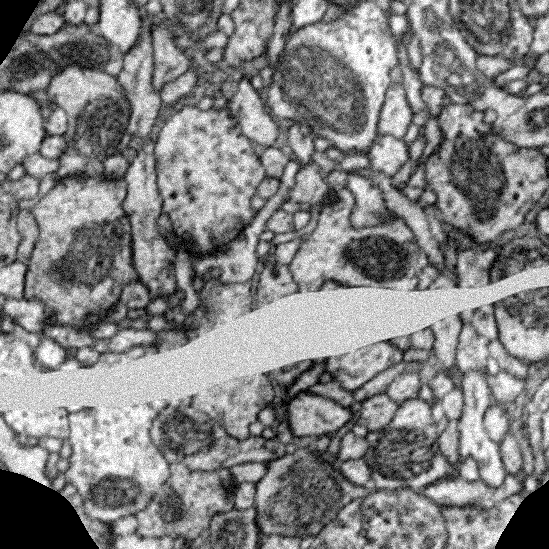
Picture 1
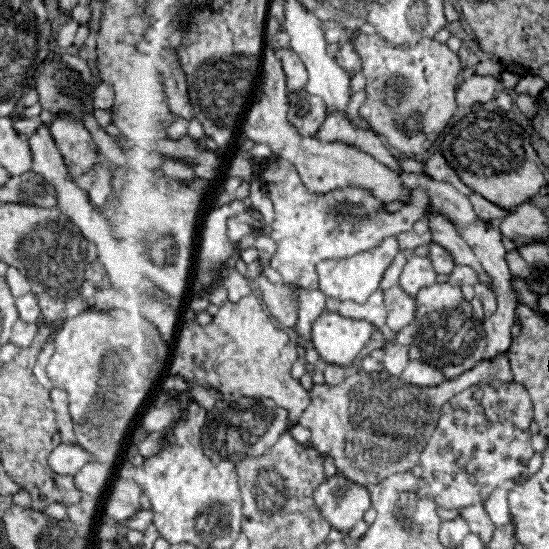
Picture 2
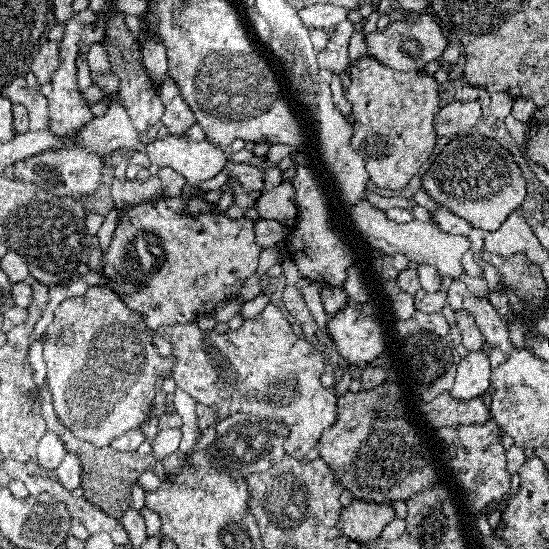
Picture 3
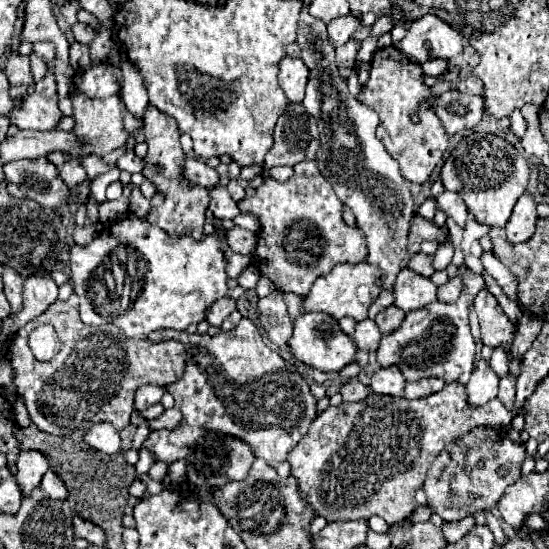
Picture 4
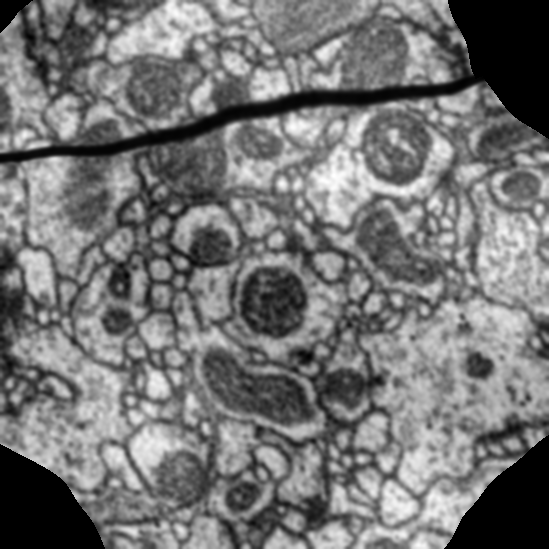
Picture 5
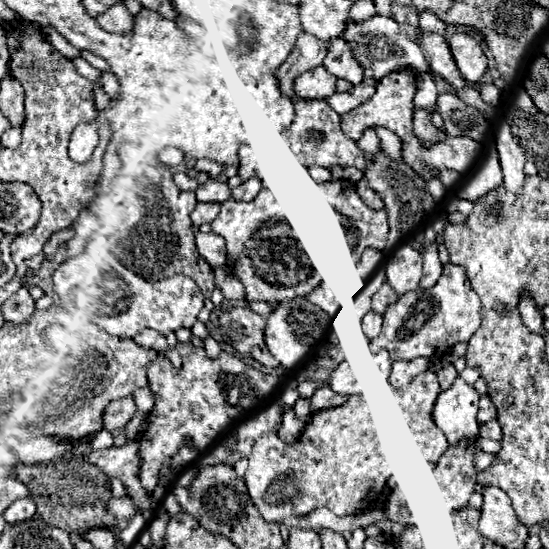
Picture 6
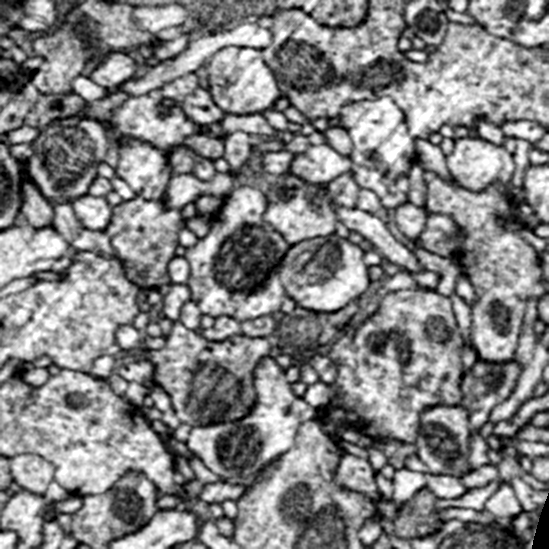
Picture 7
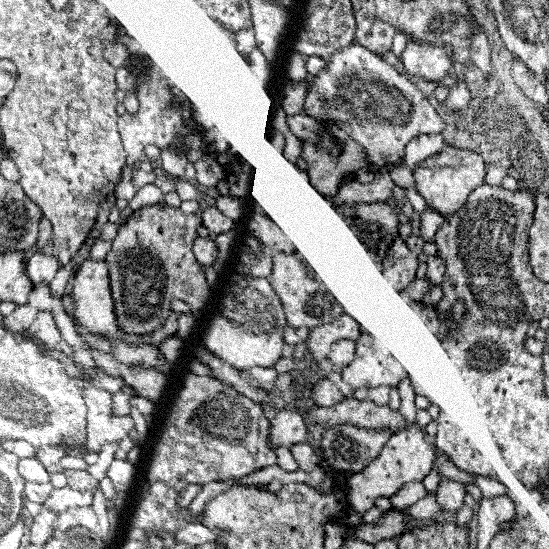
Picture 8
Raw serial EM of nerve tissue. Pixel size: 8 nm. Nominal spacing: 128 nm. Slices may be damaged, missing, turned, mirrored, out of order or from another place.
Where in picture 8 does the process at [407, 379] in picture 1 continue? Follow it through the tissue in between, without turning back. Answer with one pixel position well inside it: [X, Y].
[400, 265]

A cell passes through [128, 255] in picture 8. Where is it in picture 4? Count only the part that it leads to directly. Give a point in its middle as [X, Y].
[183, 214]

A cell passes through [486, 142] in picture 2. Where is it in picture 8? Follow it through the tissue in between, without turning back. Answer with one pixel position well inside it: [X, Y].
[443, 181]

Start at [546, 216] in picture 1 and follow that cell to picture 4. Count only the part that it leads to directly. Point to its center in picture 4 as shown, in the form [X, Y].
[458, 112]

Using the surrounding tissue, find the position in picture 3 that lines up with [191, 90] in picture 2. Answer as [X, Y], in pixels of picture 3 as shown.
[191, 86]

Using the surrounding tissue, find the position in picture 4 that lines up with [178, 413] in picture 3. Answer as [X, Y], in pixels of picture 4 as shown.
[168, 418]

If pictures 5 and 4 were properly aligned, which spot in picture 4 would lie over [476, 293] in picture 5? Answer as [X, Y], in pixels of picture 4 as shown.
[132, 125]

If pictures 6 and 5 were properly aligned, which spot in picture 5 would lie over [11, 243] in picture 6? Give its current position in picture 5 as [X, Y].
[499, 147]

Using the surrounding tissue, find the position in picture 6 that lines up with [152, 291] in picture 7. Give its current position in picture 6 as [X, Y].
[219, 167]

